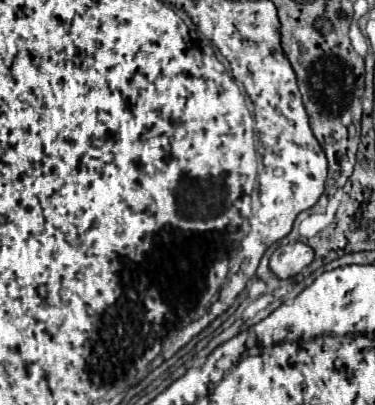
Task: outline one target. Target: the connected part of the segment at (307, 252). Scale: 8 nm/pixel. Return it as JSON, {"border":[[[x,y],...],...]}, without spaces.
{"border":[[[289,243],[283,247],[277,247],[275,253],[271,255],[269,267],[279,279],[287,279],[291,275],[301,273],[311,261],[313,261],[315,251],[307,243]]]}

